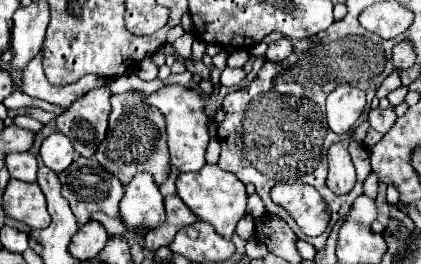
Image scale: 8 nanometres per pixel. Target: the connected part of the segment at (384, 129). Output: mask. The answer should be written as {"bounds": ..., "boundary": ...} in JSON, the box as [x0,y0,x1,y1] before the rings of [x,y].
{"bounds":[369,108,397,134],"boundary":[[[379,108],[379,110],[369,112],[369,126],[381,134],[387,134],[389,128],[395,124],[395,120],[397,120],[397,116],[395,116],[393,108],[387,108],[387,110]]]}

